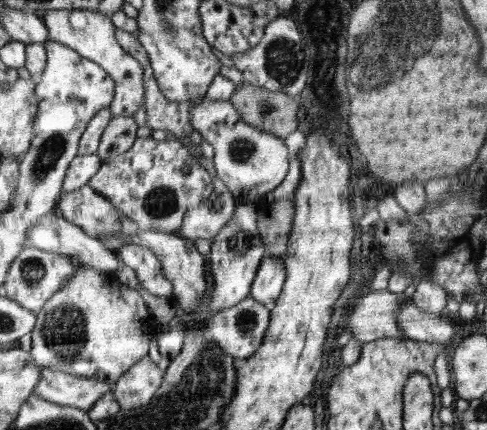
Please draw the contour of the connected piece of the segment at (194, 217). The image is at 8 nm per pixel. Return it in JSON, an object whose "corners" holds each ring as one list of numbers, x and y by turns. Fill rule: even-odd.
{"corners":[[214,175,214,197,210,197,210,203,198,204,190,207,190,213,186,213,186,221,176,236,186,239,205,239,212,241,222,227,233,216,237,208,237,202,226,184]]}

